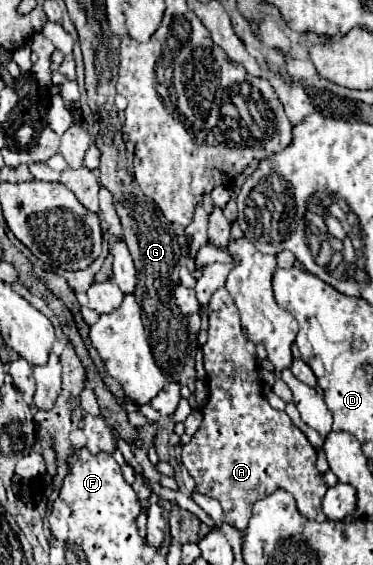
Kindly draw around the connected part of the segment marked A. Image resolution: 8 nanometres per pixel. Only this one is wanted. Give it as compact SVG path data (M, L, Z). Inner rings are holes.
M222 287L218 289L208 303L208 341L202 347L204 353L204 369L208 379L208 401L202 409L204 421L200 429L194 433L192 441L182 447L182 463L188 469L190 477L196 481L196 491L220 501L224 509L224 521L238 531L248 527L248 519L252 515L252 505L276 489L290 491L298 503L298 511L314 521L324 521L324 513L320 509L320 501L328 491L328 485L322 479L322 473L316 469L316 449L308 443L306 435L290 421L284 411L272 409L262 395L262 379L260 367L256 363L256 349L242 331L240 331L240 315L232 295Z

